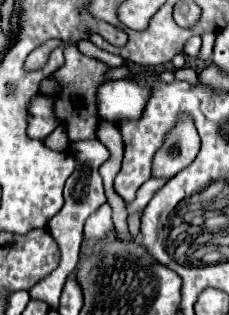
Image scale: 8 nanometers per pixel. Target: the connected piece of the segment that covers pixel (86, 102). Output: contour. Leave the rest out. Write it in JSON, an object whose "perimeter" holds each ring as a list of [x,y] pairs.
{"perimeter":[[[64,44],[64,54],[66,54],[64,66],[52,74],[62,84],[62,90],[56,96],[56,106],[54,106],[56,114],[68,126],[70,142],[96,138],[96,126],[100,122],[98,112],[96,112],[96,90],[102,82],[106,82],[104,74],[108,70],[108,66],[98,60],[82,56],[74,44]]]}

